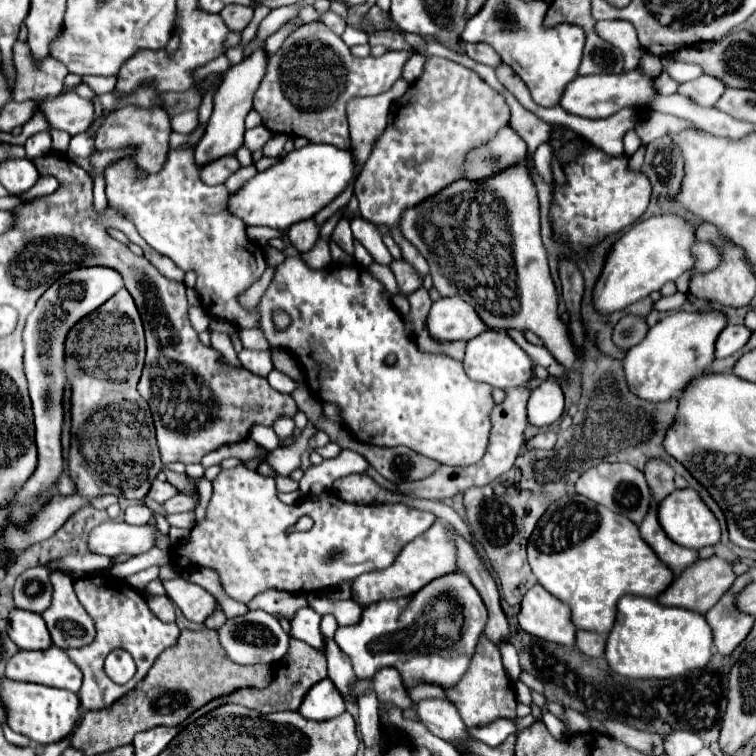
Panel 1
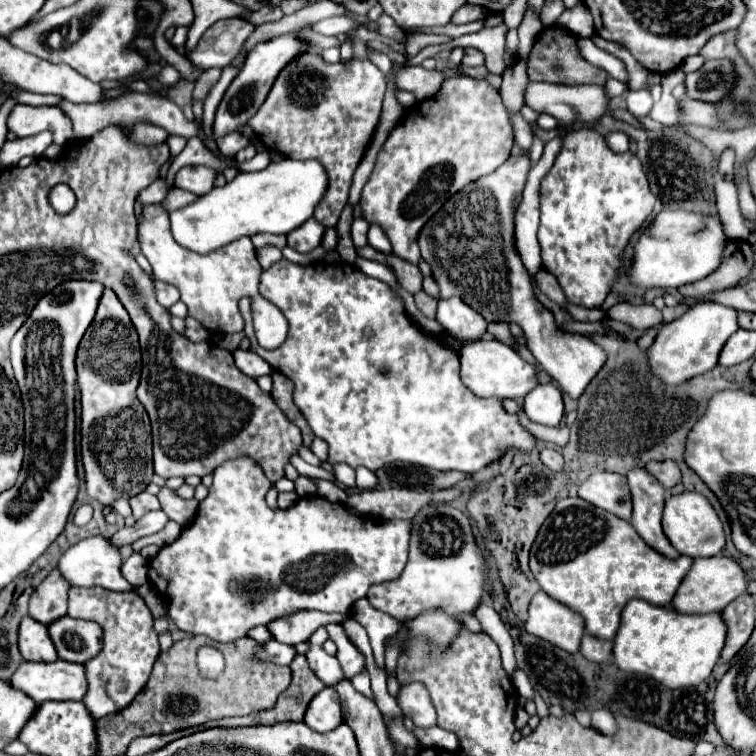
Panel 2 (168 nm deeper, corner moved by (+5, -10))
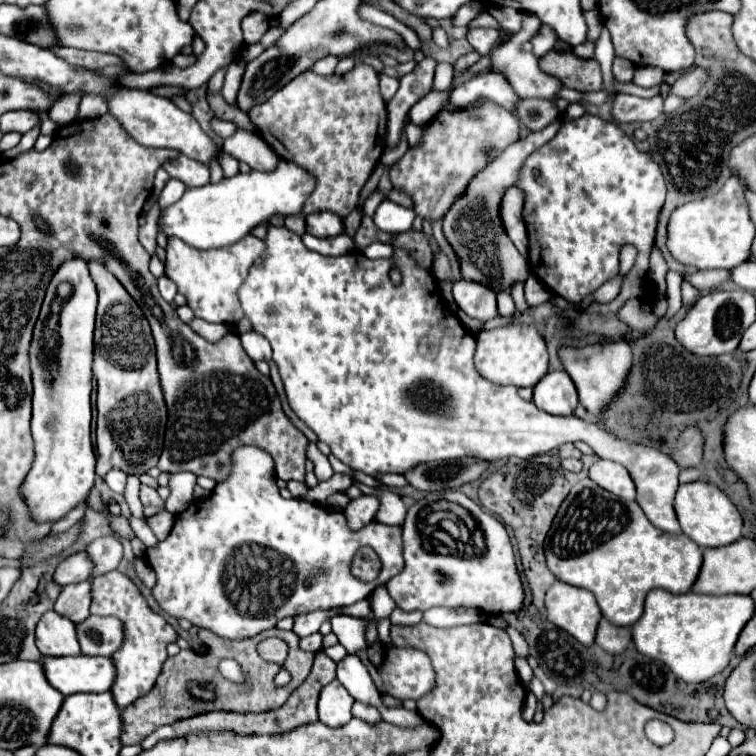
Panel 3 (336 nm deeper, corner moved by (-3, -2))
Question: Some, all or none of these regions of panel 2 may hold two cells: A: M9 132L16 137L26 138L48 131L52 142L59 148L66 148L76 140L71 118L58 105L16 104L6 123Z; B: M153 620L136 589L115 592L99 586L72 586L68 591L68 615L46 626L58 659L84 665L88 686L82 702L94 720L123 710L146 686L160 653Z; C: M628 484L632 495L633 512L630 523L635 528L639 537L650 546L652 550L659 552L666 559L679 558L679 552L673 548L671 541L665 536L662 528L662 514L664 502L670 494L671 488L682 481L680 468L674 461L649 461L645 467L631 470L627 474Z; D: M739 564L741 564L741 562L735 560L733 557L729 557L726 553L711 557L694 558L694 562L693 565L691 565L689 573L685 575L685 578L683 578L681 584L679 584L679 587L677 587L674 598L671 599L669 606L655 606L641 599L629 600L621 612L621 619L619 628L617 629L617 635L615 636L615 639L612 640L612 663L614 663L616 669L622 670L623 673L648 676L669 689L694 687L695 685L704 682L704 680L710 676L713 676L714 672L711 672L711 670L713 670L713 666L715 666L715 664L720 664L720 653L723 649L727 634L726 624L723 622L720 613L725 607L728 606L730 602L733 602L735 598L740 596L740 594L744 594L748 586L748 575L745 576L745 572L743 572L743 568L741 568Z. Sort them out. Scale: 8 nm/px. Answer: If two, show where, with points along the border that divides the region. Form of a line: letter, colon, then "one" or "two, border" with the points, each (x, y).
A: one
B: two, border (68, 615), (70, 614), (82, 619), (91, 619), (101, 628), (100, 650), (84, 664)
C: two, border (643, 468), (657, 481), (668, 494)
D: two, border (670, 606), (680, 613), (719, 613)

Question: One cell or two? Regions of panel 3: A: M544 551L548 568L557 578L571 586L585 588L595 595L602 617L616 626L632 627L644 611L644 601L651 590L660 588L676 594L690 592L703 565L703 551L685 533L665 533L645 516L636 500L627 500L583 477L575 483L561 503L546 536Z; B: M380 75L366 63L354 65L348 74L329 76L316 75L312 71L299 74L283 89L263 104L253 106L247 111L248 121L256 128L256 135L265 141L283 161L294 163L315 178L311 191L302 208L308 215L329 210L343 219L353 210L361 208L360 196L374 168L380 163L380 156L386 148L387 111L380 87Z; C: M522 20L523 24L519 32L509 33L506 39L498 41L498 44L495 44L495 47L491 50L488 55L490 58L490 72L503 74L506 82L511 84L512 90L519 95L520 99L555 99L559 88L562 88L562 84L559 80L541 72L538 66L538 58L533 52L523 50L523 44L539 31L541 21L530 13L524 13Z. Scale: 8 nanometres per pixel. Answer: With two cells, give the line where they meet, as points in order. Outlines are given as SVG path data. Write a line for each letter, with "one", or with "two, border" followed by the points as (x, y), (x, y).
A: one
B: one
C: one

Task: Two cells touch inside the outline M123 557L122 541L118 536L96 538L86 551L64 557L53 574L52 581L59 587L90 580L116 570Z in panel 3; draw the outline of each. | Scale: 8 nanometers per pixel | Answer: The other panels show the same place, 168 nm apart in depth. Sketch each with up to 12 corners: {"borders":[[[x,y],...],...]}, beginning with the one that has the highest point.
{"borders":[[[118,536],[87,545],[90,579],[116,570],[123,557]],[[86,551],[64,557],[53,574],[59,587],[90,580]]]}

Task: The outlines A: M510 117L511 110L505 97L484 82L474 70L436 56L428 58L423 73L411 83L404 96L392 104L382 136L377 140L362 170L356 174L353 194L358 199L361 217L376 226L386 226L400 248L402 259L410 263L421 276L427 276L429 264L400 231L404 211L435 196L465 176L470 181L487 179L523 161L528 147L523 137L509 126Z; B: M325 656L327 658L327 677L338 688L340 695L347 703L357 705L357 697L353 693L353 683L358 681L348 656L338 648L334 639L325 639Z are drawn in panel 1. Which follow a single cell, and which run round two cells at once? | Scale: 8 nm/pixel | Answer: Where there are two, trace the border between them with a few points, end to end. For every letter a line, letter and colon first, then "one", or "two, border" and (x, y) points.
A: two, border (508, 125), (502, 127), (485, 144), (472, 148), (464, 156), (464, 173), (466, 175)
B: one

